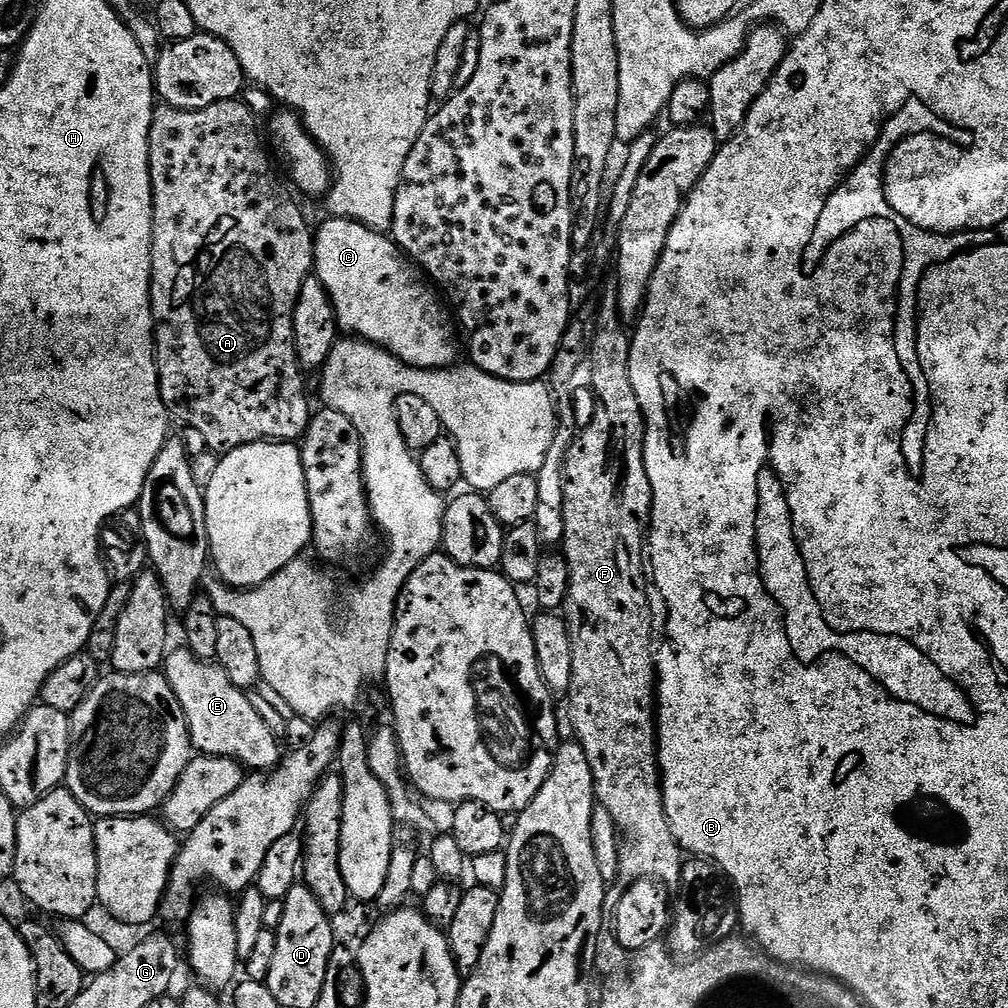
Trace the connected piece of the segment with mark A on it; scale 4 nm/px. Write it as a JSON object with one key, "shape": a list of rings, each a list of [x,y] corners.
{"shape":[[[237,98],[237,99],[234,99],[234,100],[223,100],[223,101],[222,101],[222,102],[214,102],[214,106],[206,106],[206,107],[205,107],[205,108],[203,108],[203,109],[202,109],[202,110],[182,110],[182,109],[181,109],[181,108],[175,108],[175,107],[174,107],[174,106],[170,106],[170,105],[169,105],[169,104],[165,104],[165,103],[161,103],[161,104],[160,104],[160,105],[159,105],[159,107],[157,107],[157,109],[156,109],[156,113],[155,113],[155,114],[153,114],[153,115],[152,115],[152,125],[151,125],[151,126],[150,126],[150,154],[149,154],[149,155],[148,155],[148,165],[149,165],[149,166],[150,166],[150,178],[151,178],[151,179],[152,179],[152,323],[153,323],[153,325],[154,325],[154,343],[155,343],[155,346],[156,346],[156,369],[157,369],[157,370],[158,370],[158,382],[159,382],[159,383],[160,383],[160,397],[161,397],[161,398],[162,398],[162,402],[163,402],[163,403],[164,403],[164,407],[165,407],[165,408],[167,408],[167,409],[168,409],[168,415],[169,415],[169,417],[172,417],[172,418],[175,418],[175,419],[176,419],[176,416],[177,416],[177,418],[178,418],[178,419],[180,419],[180,420],[181,420],[181,422],[182,422],[182,423],[184,423],[184,424],[189,424],[189,426],[190,426],[190,427],[192,427],[192,428],[193,428],[193,430],[194,430],[194,431],[196,431],[196,432],[197,432],[197,434],[198,434],[198,435],[200,435],[200,436],[201,436],[201,438],[202,438],[202,439],[204,439],[204,440],[205,440],[205,442],[206,442],[206,443],[208,443],[208,444],[205,444],[205,445],[207,445],[207,447],[208,447],[208,448],[209,448],[209,449],[212,449],[212,450],[227,450],[227,449],[230,449],[230,448],[237,448],[237,447],[238,447],[238,446],[242,446],[242,445],[243,445],[243,444],[253,444],[253,443],[254,443],[254,441],[255,441],[255,440],[279,440],[279,441],[281,441],[281,442],[296,442],[296,441],[299,441],[299,440],[300,440],[300,439],[301,439],[301,437],[303,437],[303,435],[304,435],[304,432],[305,432],[305,430],[307,430],[307,428],[308,428],[308,421],[309,421],[309,419],[310,419],[310,411],[309,411],[309,412],[308,412],[308,392],[307,392],[307,390],[306,390],[306,389],[304,389],[304,376],[306,376],[306,372],[305,372],[305,369],[304,369],[304,368],[302,368],[302,367],[301,367],[301,364],[300,364],[300,360],[299,360],[299,350],[298,350],[298,349],[297,349],[297,348],[296,348],[296,344],[295,344],[295,334],[294,334],[294,318],[295,318],[295,306],[296,306],[296,303],[297,303],[297,302],[298,302],[298,300],[299,300],[299,292],[300,292],[300,291],[301,291],[301,290],[302,290],[302,286],[303,286],[303,283],[304,283],[304,282],[306,282],[306,280],[307,280],[307,278],[308,278],[308,276],[310,276],[310,275],[313,275],[313,272],[314,272],[314,261],[315,261],[315,258],[316,258],[316,246],[315,246],[315,243],[314,243],[314,232],[313,232],[313,229],[312,229],[312,228],[311,228],[311,227],[310,227],[310,225],[309,225],[309,224],[308,224],[308,223],[307,223],[307,222],[306,222],[306,220],[305,220],[305,219],[304,219],[304,217],[303,217],[303,210],[302,210],[302,207],[301,207],[301,205],[300,205],[300,204],[299,204],[299,203],[297,203],[297,204],[296,204],[296,200],[295,200],[295,198],[294,198],[294,197],[292,197],[292,196],[291,196],[291,194],[290,194],[290,193],[288,193],[288,188],[289,188],[289,185],[288,185],[288,184],[287,184],[287,183],[285,183],[285,184],[286,184],[286,185],[284,185],[284,184],[283,184],[283,182],[282,182],[282,181],[280,181],[280,176],[279,176],[279,174],[278,174],[278,173],[276,173],[276,172],[275,172],[275,170],[274,170],[274,169],[272,169],[272,160],[273,160],[273,157],[272,157],[272,156],[271,156],[271,155],[270,155],[270,152],[269,152],[269,149],[268,149],[268,148],[267,148],[267,147],[266,147],[266,144],[265,144],[265,148],[266,148],[266,149],[264,149],[264,144],[263,144],[263,142],[262,142],[262,141],[260,141],[260,128],[259,128],[259,126],[258,126],[258,125],[256,125],[256,124],[259,124],[259,123],[258,123],[258,118],[257,118],[257,117],[256,117],[256,115],[255,115],[255,114],[254,114],[254,113],[252,113],[252,112],[251,112],[251,111],[250,111],[250,109],[249,109],[249,108],[247,108],[247,106],[246,106],[246,105],[245,105],[245,104],[244,104],[244,101],[243,101],[243,99],[240,99],[240,98]]]}

